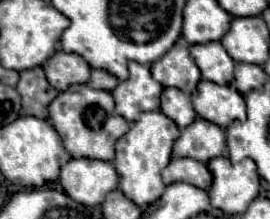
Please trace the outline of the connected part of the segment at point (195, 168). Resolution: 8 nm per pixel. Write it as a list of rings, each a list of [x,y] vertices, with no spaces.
[[[173,158],[161,172],[163,182],[165,184],[173,184],[173,182],[187,182],[193,184],[201,190],[207,190],[211,184],[211,176],[209,170],[203,162],[197,162],[193,158]]]

